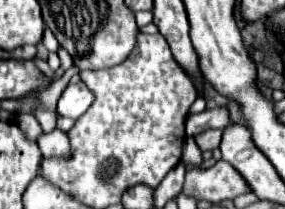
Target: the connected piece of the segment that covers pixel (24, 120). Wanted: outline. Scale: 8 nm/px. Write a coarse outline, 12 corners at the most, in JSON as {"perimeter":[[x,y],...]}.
{"perimeter":[[18,115],[16,123],[26,137],[38,141],[42,127],[34,115]]}

